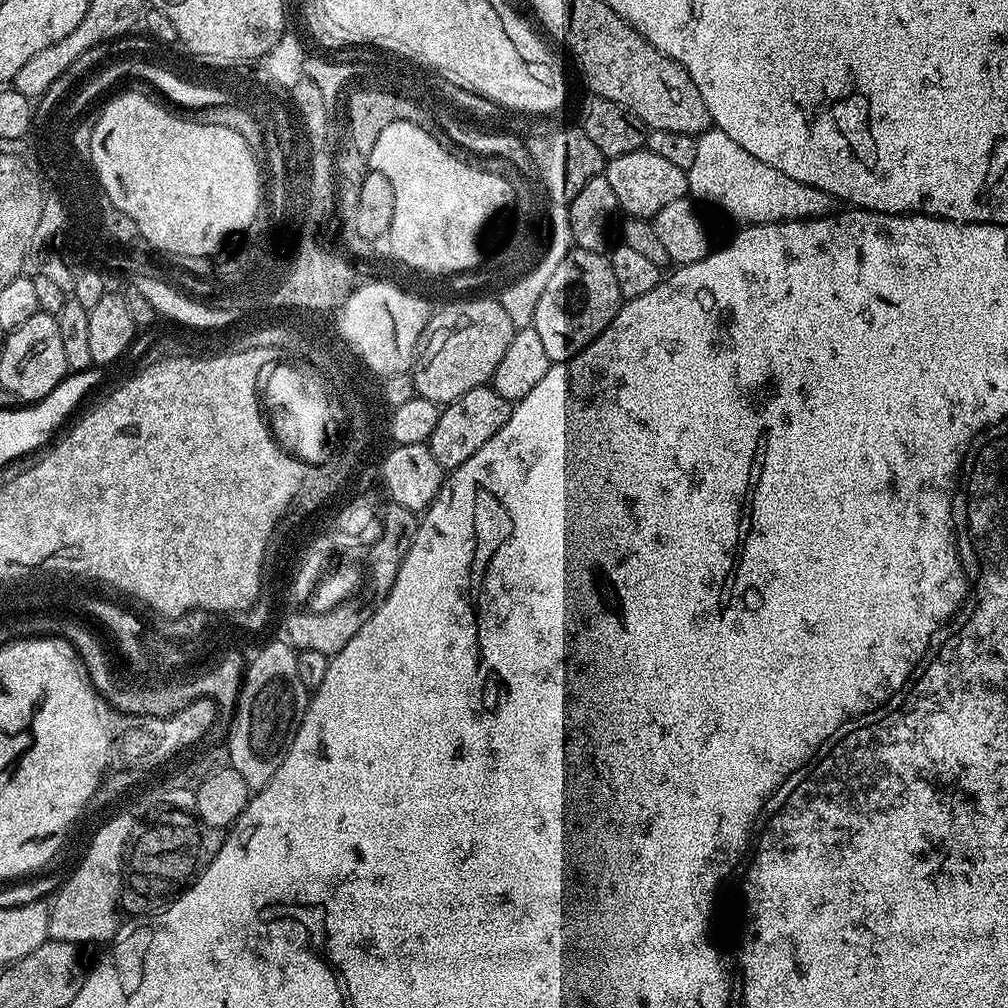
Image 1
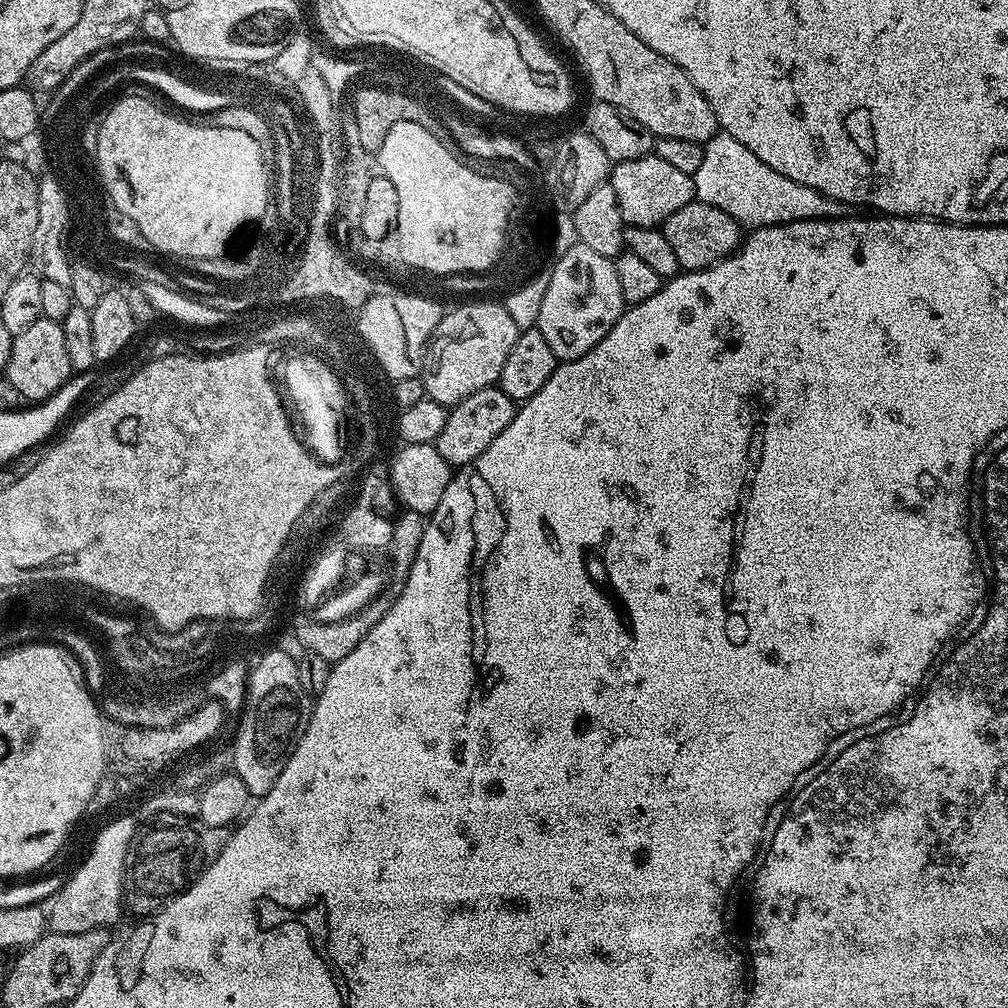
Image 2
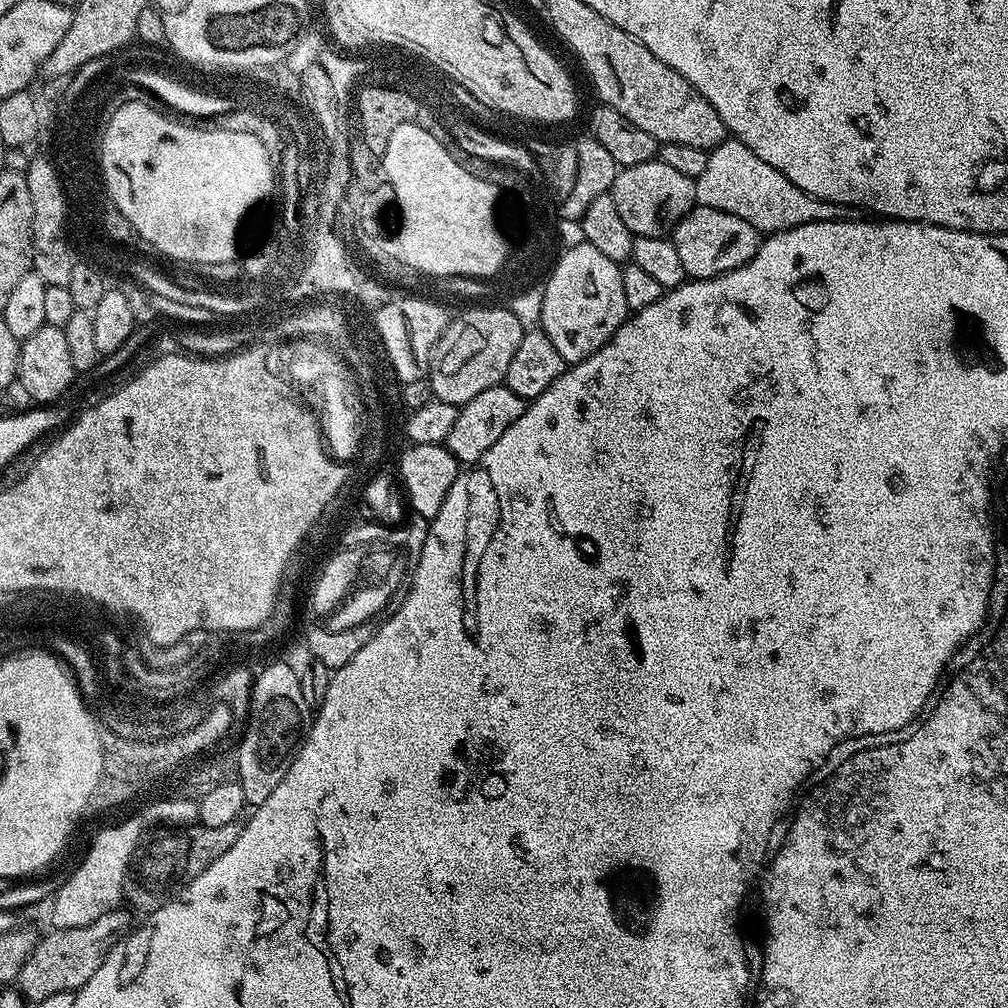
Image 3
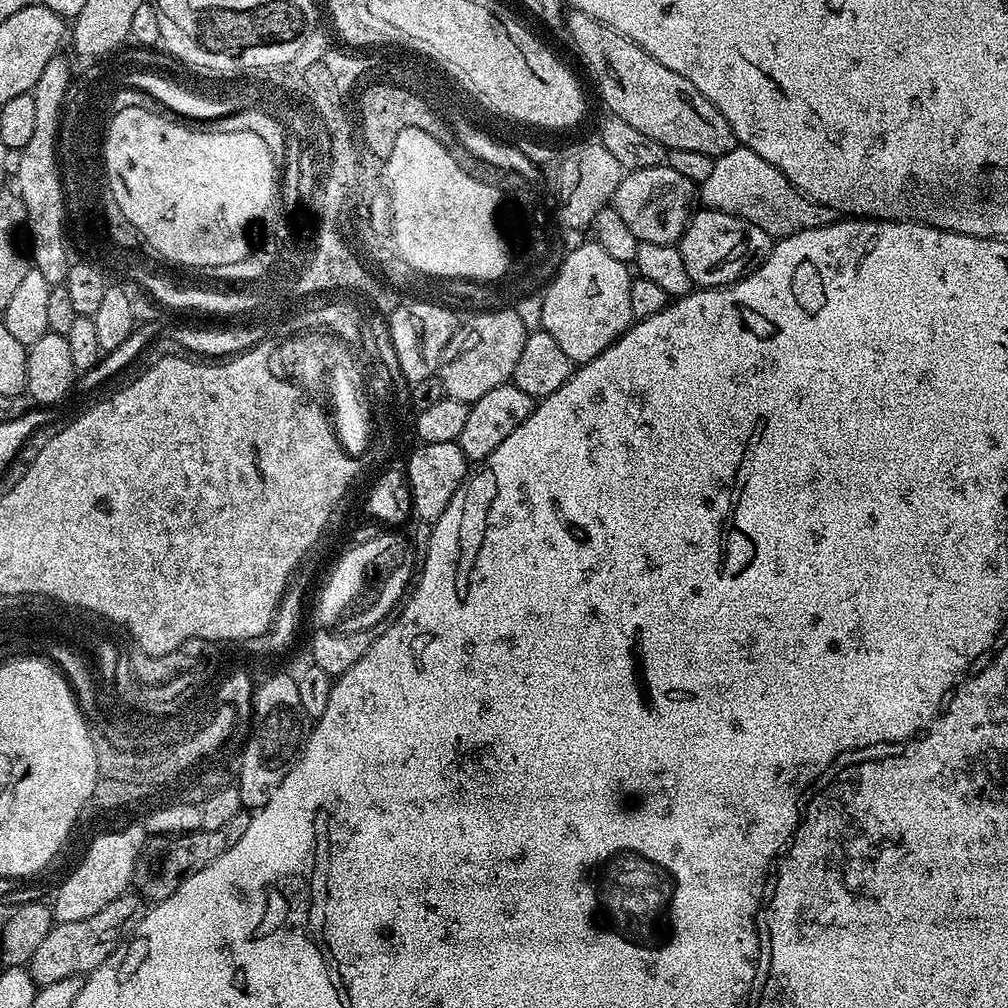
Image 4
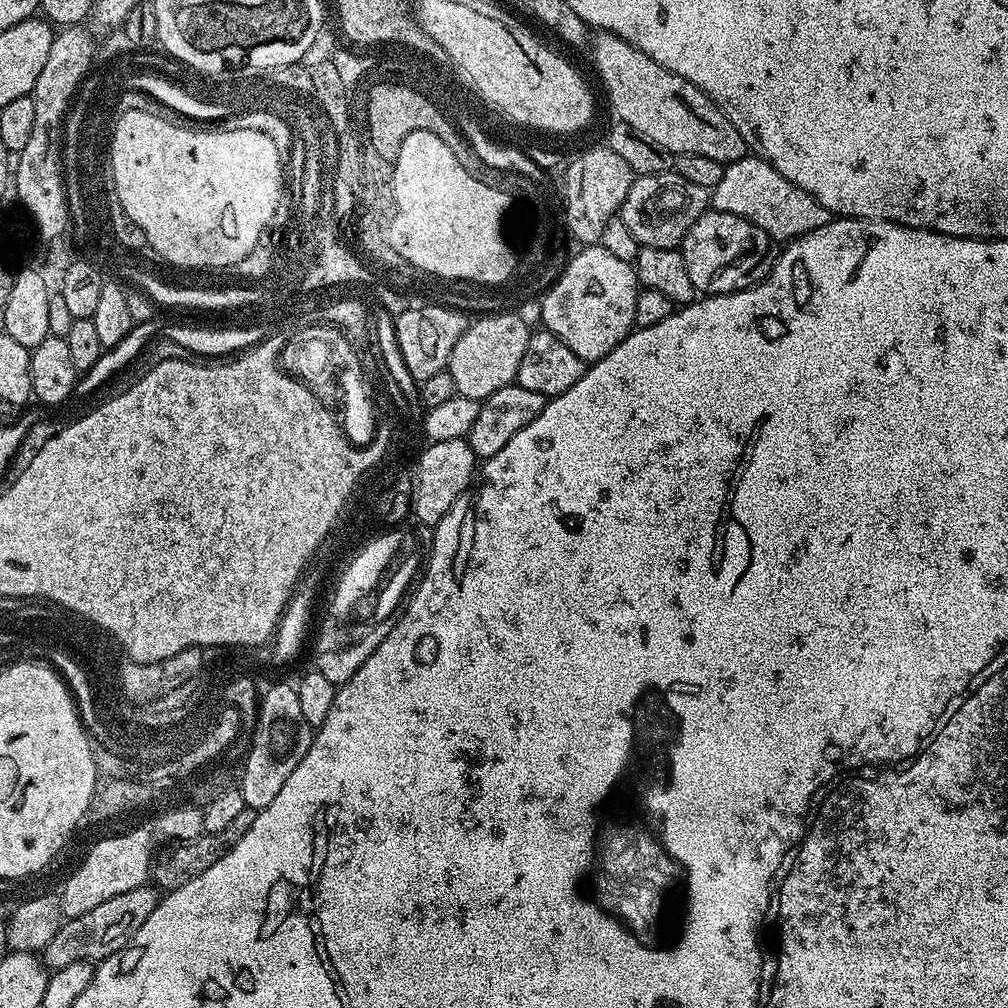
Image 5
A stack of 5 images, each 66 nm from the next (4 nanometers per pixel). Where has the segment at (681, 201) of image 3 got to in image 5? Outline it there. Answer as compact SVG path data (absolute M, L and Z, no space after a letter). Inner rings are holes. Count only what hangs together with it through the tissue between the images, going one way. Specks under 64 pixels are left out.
M659 172L649 176L636 176L630 186L630 194L626 194L626 202L622 202L618 218L626 222L630 234L634 234L636 241L645 248L680 248L684 242L685 234L694 226L694 222L709 211L710 192L702 186L694 186L694 182L686 182L677 172Z

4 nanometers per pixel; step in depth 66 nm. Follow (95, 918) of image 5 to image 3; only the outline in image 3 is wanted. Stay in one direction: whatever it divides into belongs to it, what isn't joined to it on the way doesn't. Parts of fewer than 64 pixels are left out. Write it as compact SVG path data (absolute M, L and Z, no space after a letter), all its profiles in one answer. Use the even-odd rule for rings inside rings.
M118 907L102 914L102 918L97 918L95 922L90 922L90 926L52 928L49 936L41 935L30 958L26 958L26 966L22 966L20 971L20 995L25 1001L35 1002L50 998L50 994L76 992L90 982L90 978L94 978L94 970L102 966L109 950L133 927L131 915L133 913L127 907Z

